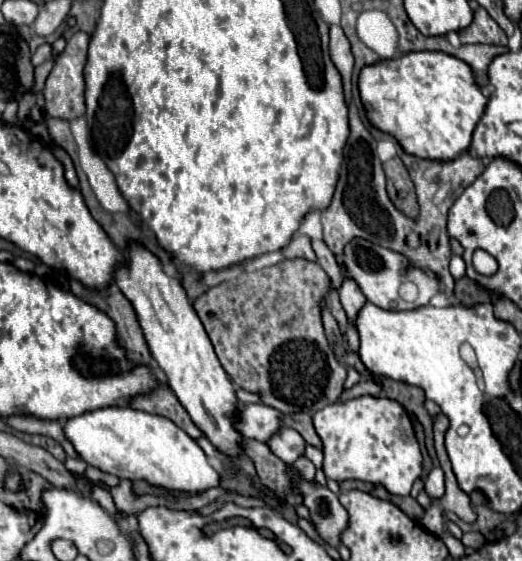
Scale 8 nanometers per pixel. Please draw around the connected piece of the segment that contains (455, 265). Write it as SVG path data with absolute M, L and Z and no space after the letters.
M453 256L451 262L449 262L449 272L455 280L459 280L463 274L465 274L465 262L461 256Z

